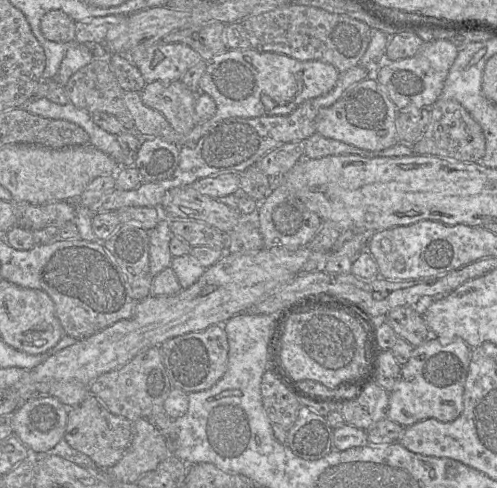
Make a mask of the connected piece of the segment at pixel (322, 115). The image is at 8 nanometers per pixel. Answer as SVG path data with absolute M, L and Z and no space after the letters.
M373 76L347 88L331 106L319 110L315 118L317 133L369 151L380 151L395 145L399 139L396 132L398 109L385 89Z

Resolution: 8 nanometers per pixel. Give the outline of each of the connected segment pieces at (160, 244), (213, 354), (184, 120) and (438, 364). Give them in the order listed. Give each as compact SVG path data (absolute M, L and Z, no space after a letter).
M163 217L156 227L149 231L149 266L154 277L165 268L170 267L172 255L169 243L173 236L170 230L170 218Z
M223 324L168 339L159 349L172 388L181 389L187 394L211 388L226 371L229 345Z
M181 80L170 83L150 82L139 93L143 104L162 113L177 133L186 135L195 126L197 93L191 91Z
M430 337L414 347L408 362L401 368L401 377L389 393L386 417L404 428L419 421L435 418L451 422L463 411L463 393L472 348L462 340L440 341Z

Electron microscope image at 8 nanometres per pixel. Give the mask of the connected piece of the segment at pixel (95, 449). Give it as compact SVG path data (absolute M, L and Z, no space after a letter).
M89 394L79 405L68 410L64 440L75 450L90 457L99 469L109 469L122 458L132 435L133 422L111 413L93 394Z

